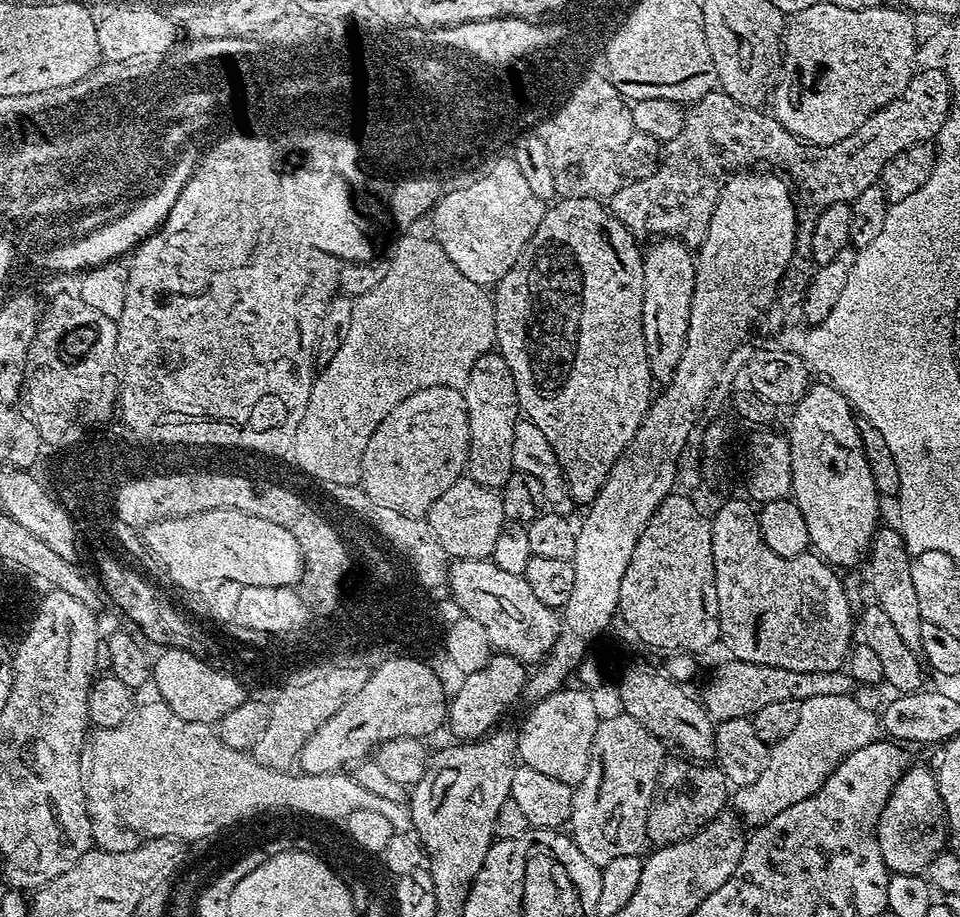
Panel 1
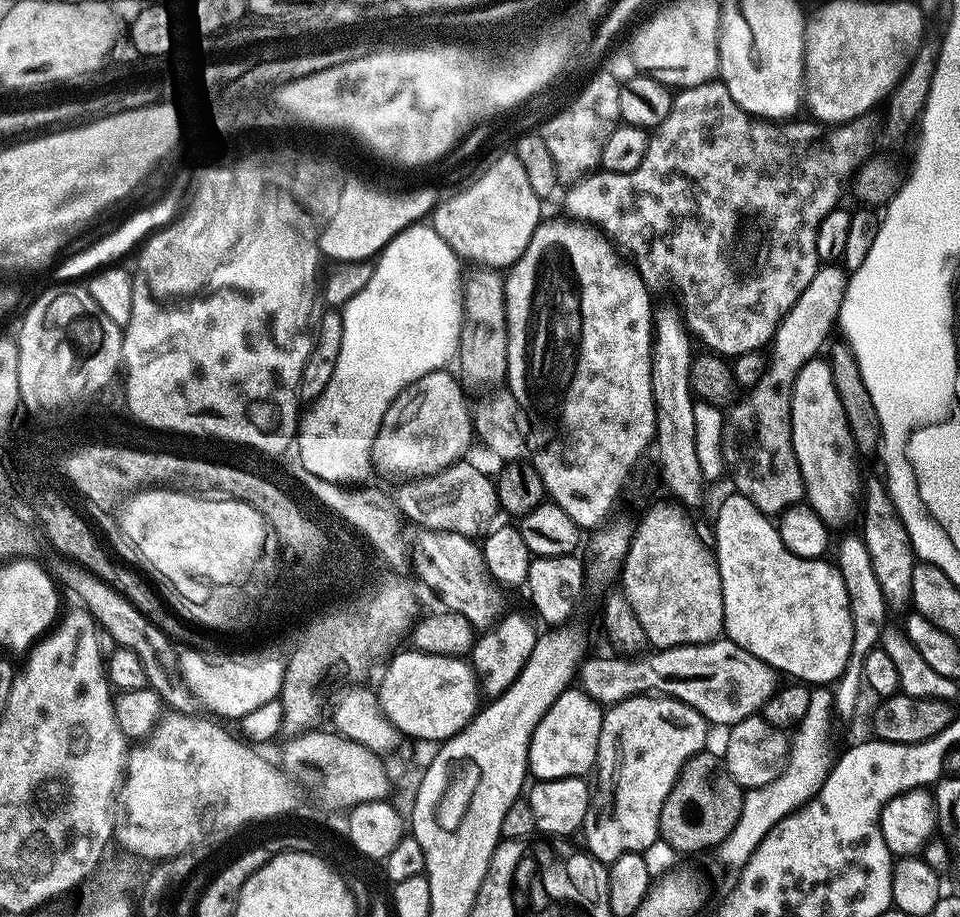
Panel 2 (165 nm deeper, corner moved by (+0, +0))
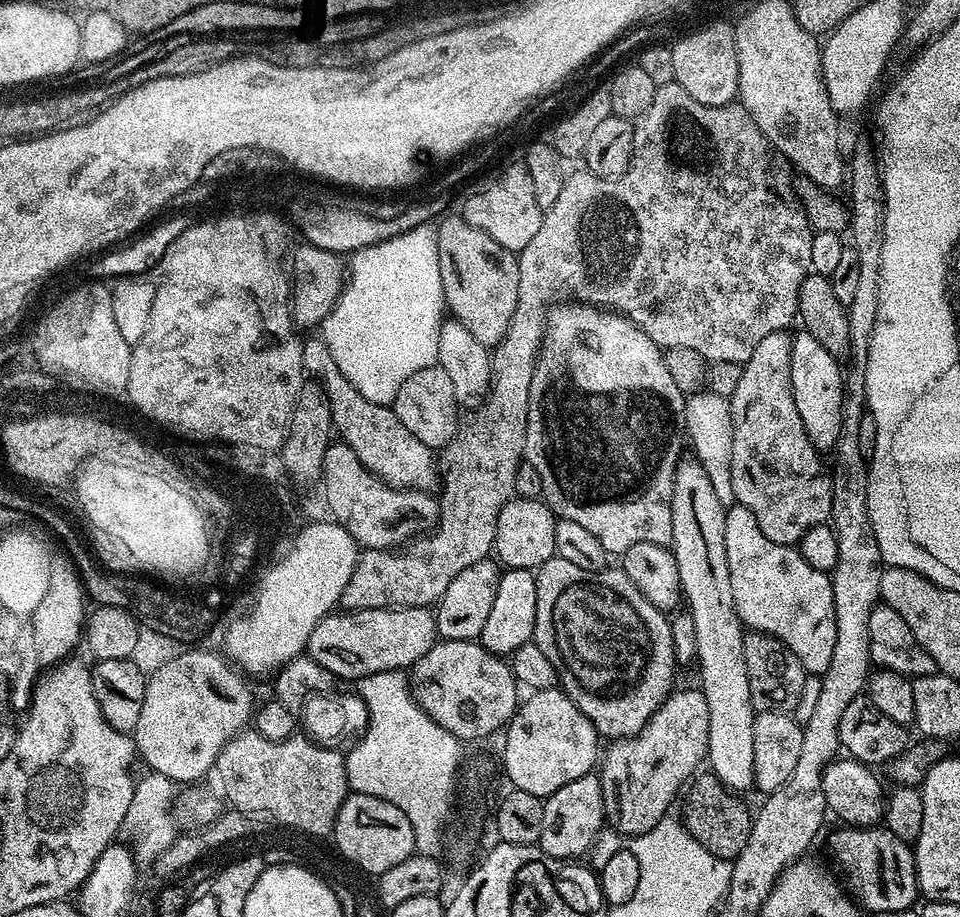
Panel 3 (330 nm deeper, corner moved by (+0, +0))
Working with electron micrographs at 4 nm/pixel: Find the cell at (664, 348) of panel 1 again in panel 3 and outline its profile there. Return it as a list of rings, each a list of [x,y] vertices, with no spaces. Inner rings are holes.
[[[695,458],[677,459],[672,491],[672,542],[670,551],[676,557],[680,590],[686,601],[687,611],[694,624],[696,639],[695,663],[700,663],[700,680],[710,710],[710,730],[708,731],[708,755],[706,764],[711,775],[718,777],[727,788],[741,790],[752,788],[754,781],[754,713],[750,702],[750,678],[746,678],[746,658],[744,657],[745,629],[740,623],[734,606],[734,590],[730,590],[730,566],[726,562],[726,534],[724,514],[726,505],[718,498],[714,482],[706,475],[706,470]]]

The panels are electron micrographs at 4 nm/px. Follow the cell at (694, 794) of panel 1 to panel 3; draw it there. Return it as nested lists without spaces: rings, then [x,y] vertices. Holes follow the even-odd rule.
[[[711,774],[697,775],[687,785],[683,793],[684,816],[682,823],[684,829],[692,835],[710,854],[726,861],[733,861],[746,846],[752,829],[753,813],[739,800],[733,789],[727,788],[718,777]]]

